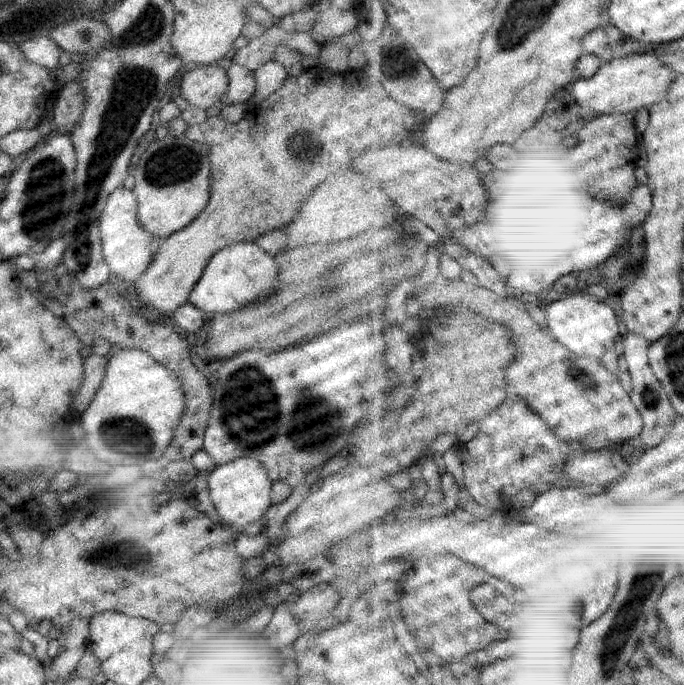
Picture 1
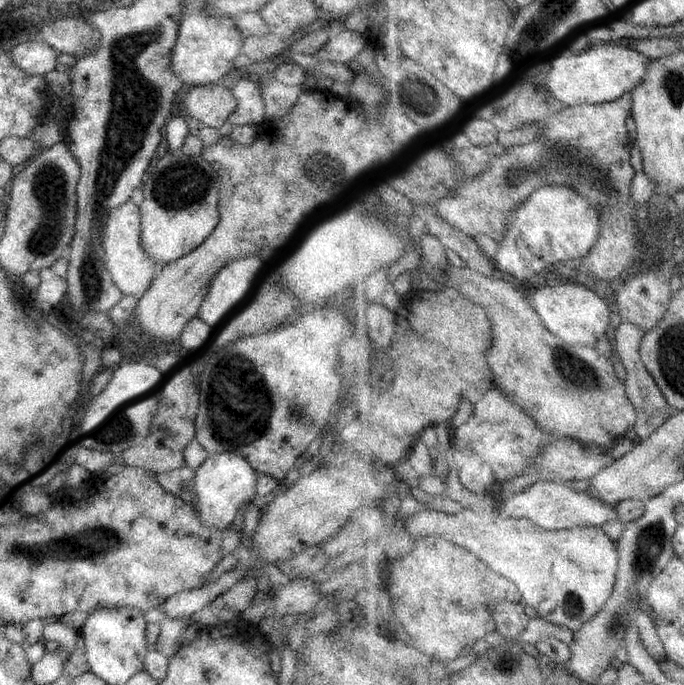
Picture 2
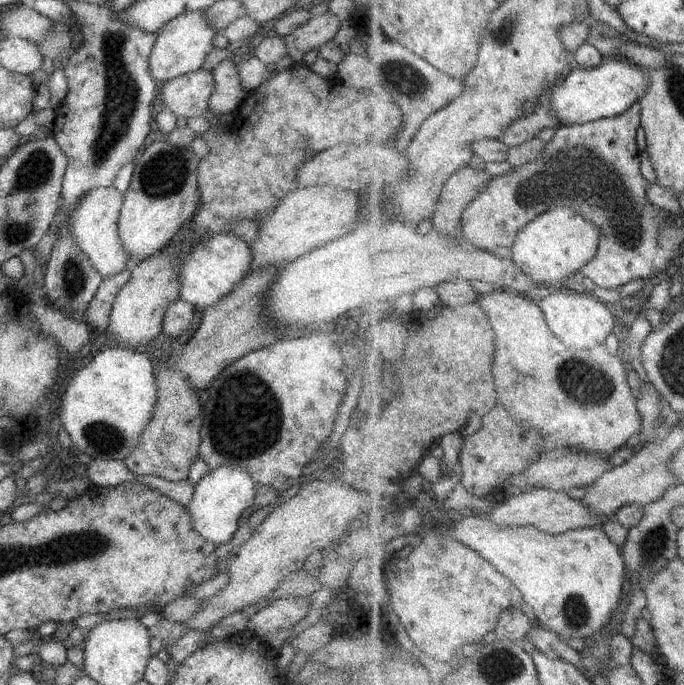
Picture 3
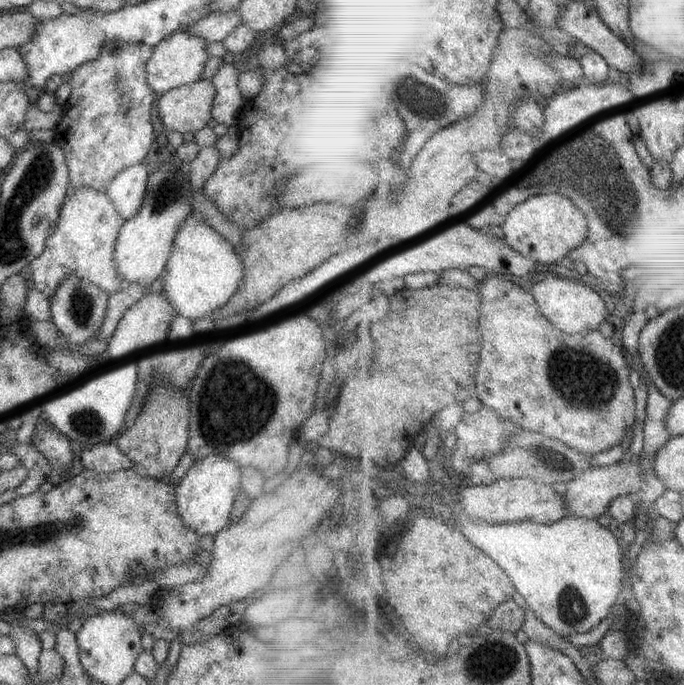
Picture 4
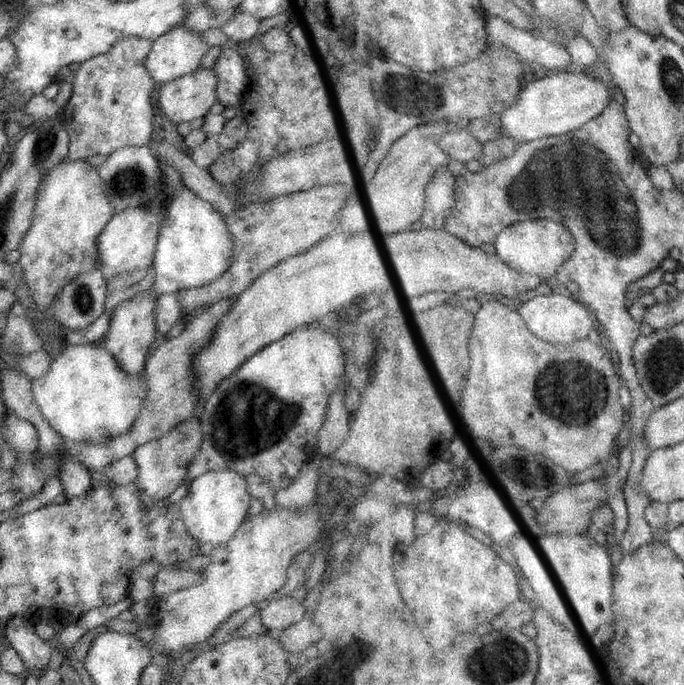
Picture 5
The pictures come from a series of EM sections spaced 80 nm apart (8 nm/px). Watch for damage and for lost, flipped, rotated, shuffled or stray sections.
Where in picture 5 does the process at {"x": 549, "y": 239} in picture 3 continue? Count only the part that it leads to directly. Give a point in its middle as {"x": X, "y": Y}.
{"x": 540, "y": 248}

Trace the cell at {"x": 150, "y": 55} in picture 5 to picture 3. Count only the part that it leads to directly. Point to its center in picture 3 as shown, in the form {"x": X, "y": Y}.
{"x": 181, "y": 45}

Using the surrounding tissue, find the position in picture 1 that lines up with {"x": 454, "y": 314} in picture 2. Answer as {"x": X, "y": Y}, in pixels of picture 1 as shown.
{"x": 468, "y": 331}

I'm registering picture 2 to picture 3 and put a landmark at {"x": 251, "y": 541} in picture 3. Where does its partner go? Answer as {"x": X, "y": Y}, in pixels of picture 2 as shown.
{"x": 243, "y": 531}

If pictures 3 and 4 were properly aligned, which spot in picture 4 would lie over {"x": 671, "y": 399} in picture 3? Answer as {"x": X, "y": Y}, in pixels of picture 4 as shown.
{"x": 669, "y": 394}

